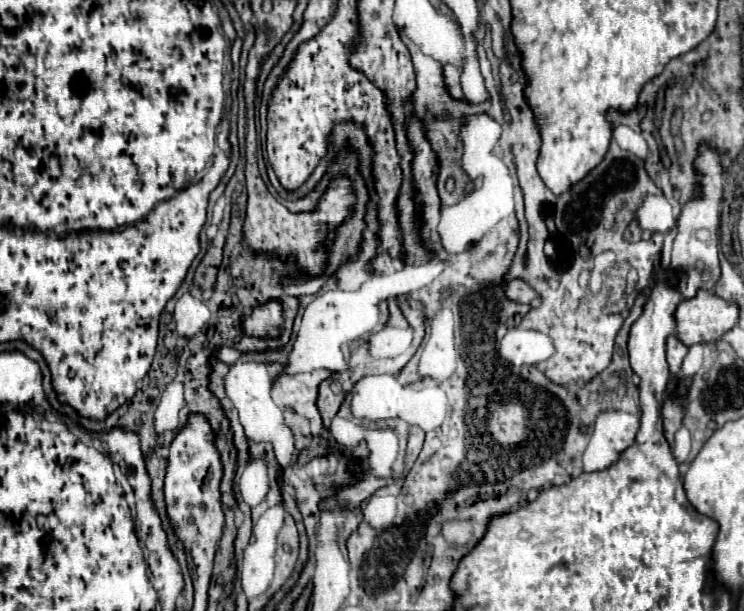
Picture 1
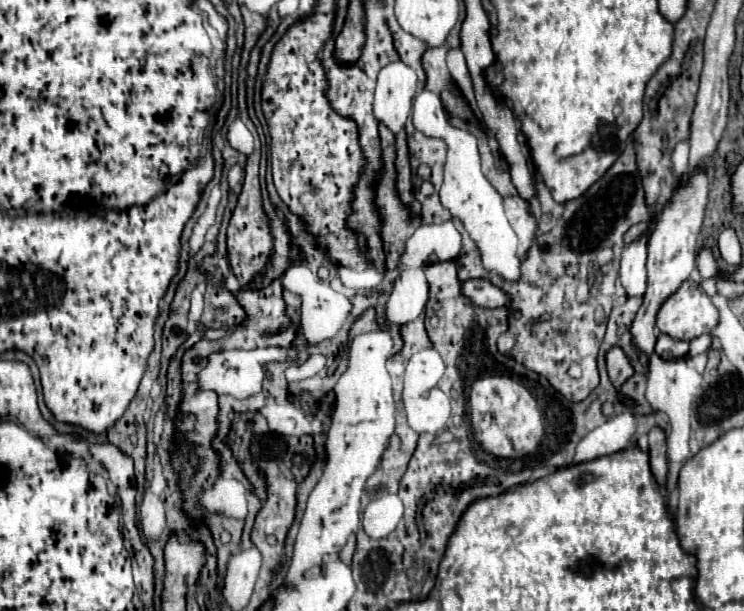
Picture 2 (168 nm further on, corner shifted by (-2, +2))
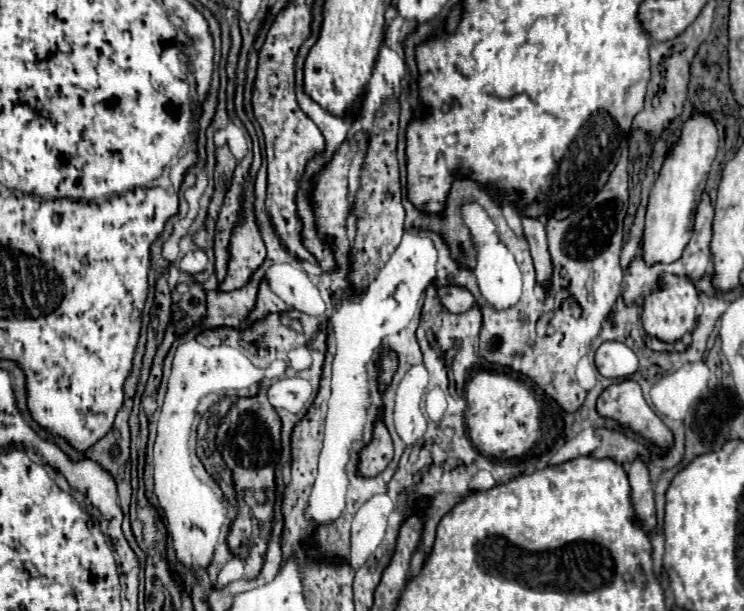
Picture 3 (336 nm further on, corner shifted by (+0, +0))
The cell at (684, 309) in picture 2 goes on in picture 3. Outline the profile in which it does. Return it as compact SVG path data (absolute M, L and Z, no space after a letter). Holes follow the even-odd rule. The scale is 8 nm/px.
M666 275L660 281L660 291L652 291L646 297L644 313L642 313L642 323L648 335L658 337L666 343L676 343L680 341L686 333L692 333L698 325L698 291L694 283L688 277L676 277L676 275Z

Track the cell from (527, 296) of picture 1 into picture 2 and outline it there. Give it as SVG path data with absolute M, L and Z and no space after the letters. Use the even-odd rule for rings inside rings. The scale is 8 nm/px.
M468 279L462 283L462 295L468 297L476 307L504 307L508 303L508 295L494 287L486 279Z

